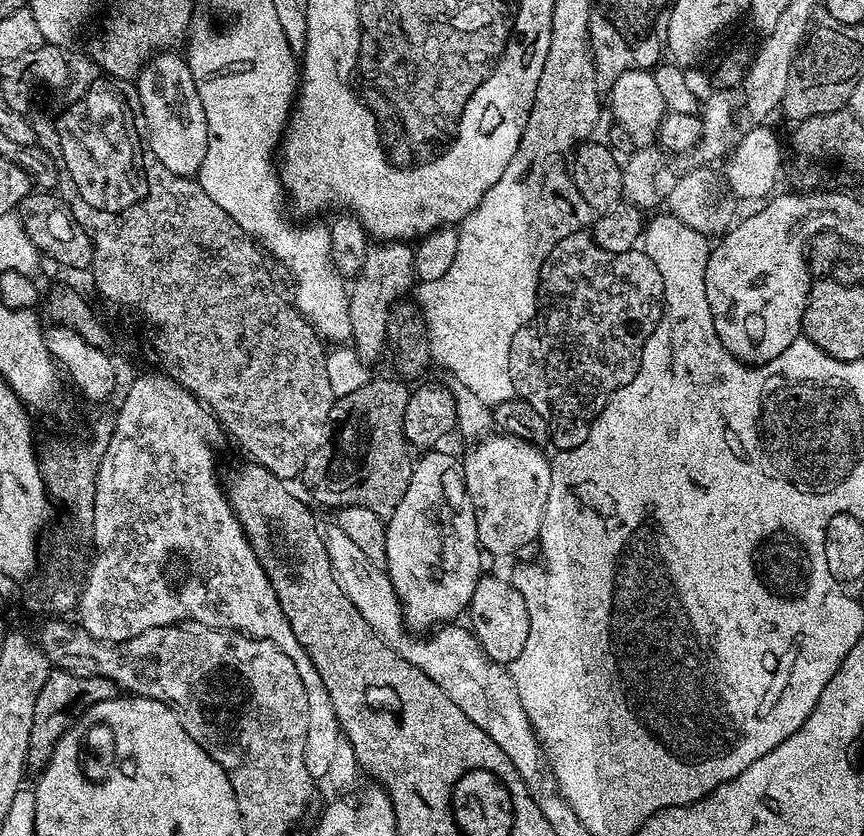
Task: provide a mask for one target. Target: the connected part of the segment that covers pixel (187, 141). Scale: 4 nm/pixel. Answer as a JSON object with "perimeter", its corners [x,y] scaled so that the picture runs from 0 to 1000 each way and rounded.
{"perimeter":[[[191,60],[181,63],[157,92],[155,102],[157,110],[162,114],[164,132],[171,152],[171,170],[174,179],[197,203],[207,211],[226,212],[234,199],[234,189],[238,189],[238,175],[241,173],[241,152],[238,151],[238,132],[234,132],[234,110],[225,98],[220,89],[220,79],[207,61]]]}

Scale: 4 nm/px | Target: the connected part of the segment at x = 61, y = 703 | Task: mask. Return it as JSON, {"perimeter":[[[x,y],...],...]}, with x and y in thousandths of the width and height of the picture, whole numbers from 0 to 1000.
{"perimeter":[[[68,801],[57,803],[53,821],[44,829],[44,841],[39,843],[39,865],[35,873],[35,897],[32,917],[37,921],[50,920],[56,913],[60,895],[72,883],[72,878],[84,870],[90,854],[115,837],[131,837],[141,830],[141,825],[125,811],[100,811]]]}

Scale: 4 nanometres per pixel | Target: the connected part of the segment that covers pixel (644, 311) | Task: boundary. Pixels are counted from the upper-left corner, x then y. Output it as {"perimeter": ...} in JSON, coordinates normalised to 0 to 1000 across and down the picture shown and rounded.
{"perimeter":[[[672,275],[650,285],[641,299],[632,309],[632,313],[625,324],[625,348],[623,350],[623,362],[620,374],[617,376],[615,385],[604,390],[600,400],[590,409],[590,457],[595,457],[597,474],[603,478],[613,481],[623,495],[627,495],[628,502],[634,511],[634,524],[640,537],[654,541],[664,533],[674,533],[683,519],[686,505],[692,500],[692,495],[701,486],[709,471],[725,457],[734,457],[734,447],[738,447],[738,438],[743,428],[743,419],[748,414],[748,404],[757,400],[757,390],[769,374],[769,343],[766,342],[766,328],[762,328],[762,318],[752,313],[752,309],[744,299],[733,299],[727,303],[707,303],[706,299],[698,298],[689,291],[685,282],[679,276]]]}

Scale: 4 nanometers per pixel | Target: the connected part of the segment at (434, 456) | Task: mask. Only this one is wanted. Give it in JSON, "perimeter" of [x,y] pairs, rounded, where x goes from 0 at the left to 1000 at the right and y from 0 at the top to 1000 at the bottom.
{"perimeter":[[[492,539],[487,544],[491,547],[478,554],[475,581],[470,581],[470,591],[465,591],[456,615],[447,622],[447,683],[468,727],[468,745],[478,754],[500,754],[532,739],[528,737],[536,738],[558,688],[550,608],[541,591],[534,551],[509,539]]]}

